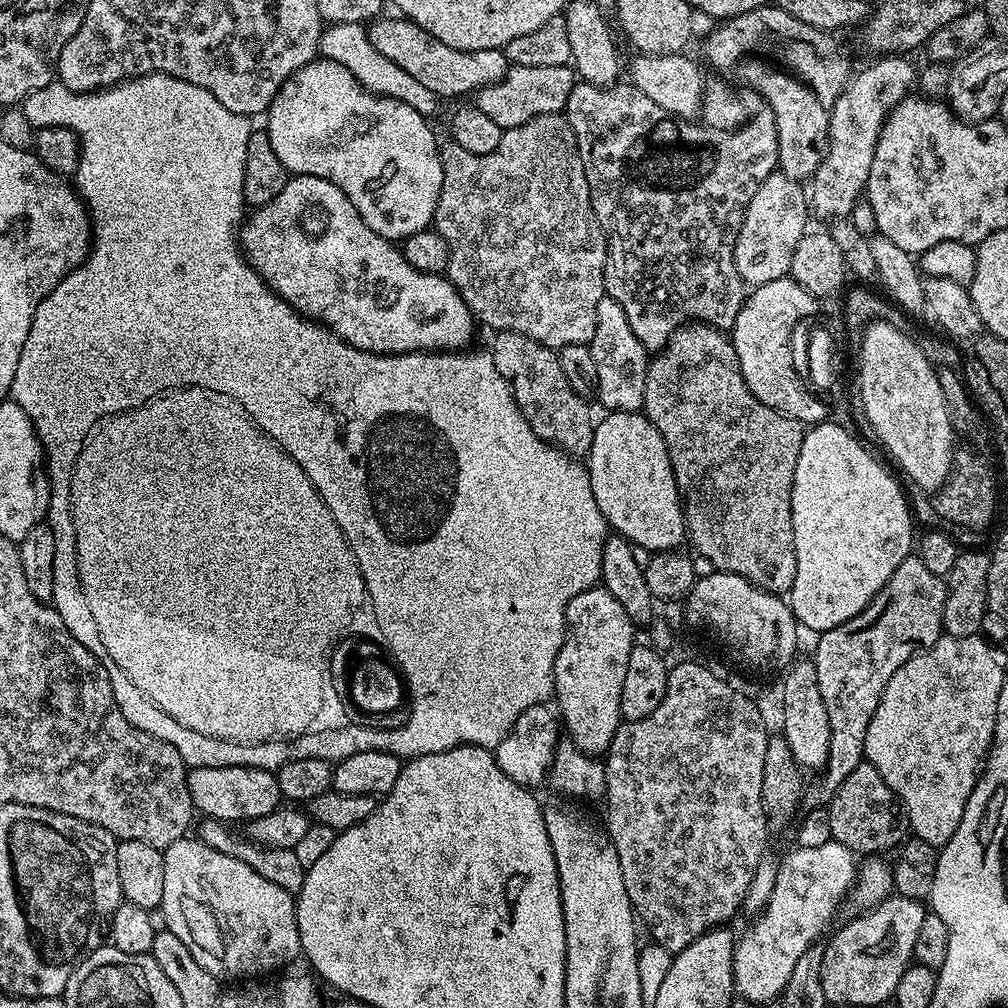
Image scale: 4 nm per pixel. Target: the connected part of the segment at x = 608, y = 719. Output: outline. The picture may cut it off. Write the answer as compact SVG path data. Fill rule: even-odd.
M603 586L573 598L564 610L564 622L564 641L558 650L552 675L555 707L567 739L574 741L588 755L599 757L607 753L622 723L622 682L634 646L634 625L621 603Z

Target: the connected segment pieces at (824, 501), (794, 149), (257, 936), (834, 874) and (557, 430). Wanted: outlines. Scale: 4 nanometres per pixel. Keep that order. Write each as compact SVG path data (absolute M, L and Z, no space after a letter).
M831 422L811 425L794 470L796 573L790 607L797 621L813 634L850 622L914 548L912 516L903 490L854 437Z
M708 36L705 37L703 47L707 60L716 69L736 74L747 83L745 84L747 87L758 93L762 100L766 99L763 101L775 116L775 128L778 130L780 148L778 166L784 175L800 180L815 173L822 155L821 148L827 141L830 110L833 109L836 100L824 100L824 96L816 92L816 84L812 84L812 80L804 80L804 76L800 76L800 72L796 72L792 64L784 64L784 60L780 60L780 56L772 56L772 52L756 52L756 48L744 48L740 56L728 56L728 52L724 52L724 44L716 44L716 40L711 40Z
M185 838L163 849L166 875L162 877L159 911L164 912L167 931L178 934L186 950L194 954L194 962L221 982L264 978L272 974L267 972L286 967L291 960L299 961L302 953L293 893L282 890L282 886L274 886L274 882L262 878L262 874L250 870L250 866L231 851L220 851L219 847L206 846L199 838Z
M834 839L822 846L809 849L796 846L793 849L784 861L779 861L774 892L770 894L764 911L749 923L752 925L749 926L748 933L736 940L736 948L732 952L732 982L735 991L757 1006L764 1006L767 1000L775 1001L781 995L798 958L802 958L802 954L806 954L806 950L817 943L815 940L824 931L829 931L828 923L835 918L836 912L838 916L838 909L843 905L852 881L856 879L857 857Z
M496 332L493 337L490 351L494 366L512 387L518 410L530 422L534 434L573 458L587 457L596 424L588 409L589 401L570 390L556 352L534 338L526 338L526 334Z

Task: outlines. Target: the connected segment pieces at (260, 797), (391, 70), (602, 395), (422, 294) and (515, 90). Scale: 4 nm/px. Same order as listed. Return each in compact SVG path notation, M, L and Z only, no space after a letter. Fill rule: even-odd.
M206 766L188 773L188 789L192 807L201 817L217 822L240 820L247 822L262 818L281 807L282 797L275 772L247 768L246 766Z
M363 23L333 24L325 27L320 36L319 55L325 60L338 62L338 66L346 66L346 70L350 70L350 74L354 74L354 78L358 78L358 82L366 90L381 96L393 96L395 100L406 102L406 106L414 106L414 110L418 110L426 117L433 115L432 111L438 104L438 97L430 90L426 90L426 86L422 86L422 82L410 78L410 74L406 74L406 70L402 70L402 66L394 66L394 62L390 62L390 58L378 54L378 50L370 42Z
M607 295L598 302L598 318L590 347L598 369L598 400L605 404L608 412L640 412L644 406L650 353L634 338L634 330L630 330L630 322L626 322L626 310Z
M293 175L286 182L282 194L278 194L278 198L274 198L274 202L255 209L245 219L240 229L240 246L248 263L259 272L269 288L278 293L295 312L323 324L335 336L342 338L358 350L381 352L383 356L401 356L407 352L458 352L471 345L468 343L472 340L474 317L466 306L466 302L460 297L460 291L452 285L452 281L448 279L447 275L435 276L414 270L414 266L410 266L410 262L406 262L403 251L393 241L370 230L370 226L366 226L366 222L362 222L358 210L354 210L350 198L346 198L346 194L342 194L342 190L338 190L338 186L334 186L329 180Z
M568 64L562 66L518 66L511 65L508 72L498 82L481 88L475 93L474 106L487 114L494 122L498 122L500 128L513 128L530 122L535 116L555 116L564 112L566 102L570 98L570 90L578 83L578 77Z

